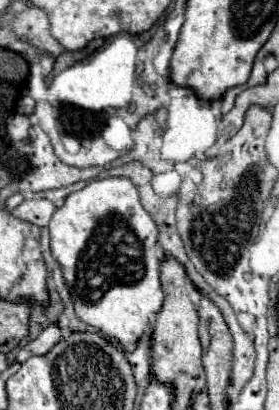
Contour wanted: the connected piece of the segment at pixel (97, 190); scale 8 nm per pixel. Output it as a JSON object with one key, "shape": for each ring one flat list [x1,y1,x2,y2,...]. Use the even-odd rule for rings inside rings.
{"shape":[[105,177,91,181,89,185,71,193,65,199,65,205,55,211,49,223,49,231,51,255,59,261,63,269,63,279,67,283,69,295,73,297,75,315,83,323,101,331,105,337,117,341,125,351,133,351,143,335,153,333,153,315,157,315,163,305,157,249,159,229,149,213,141,207,135,185,125,177]]}

